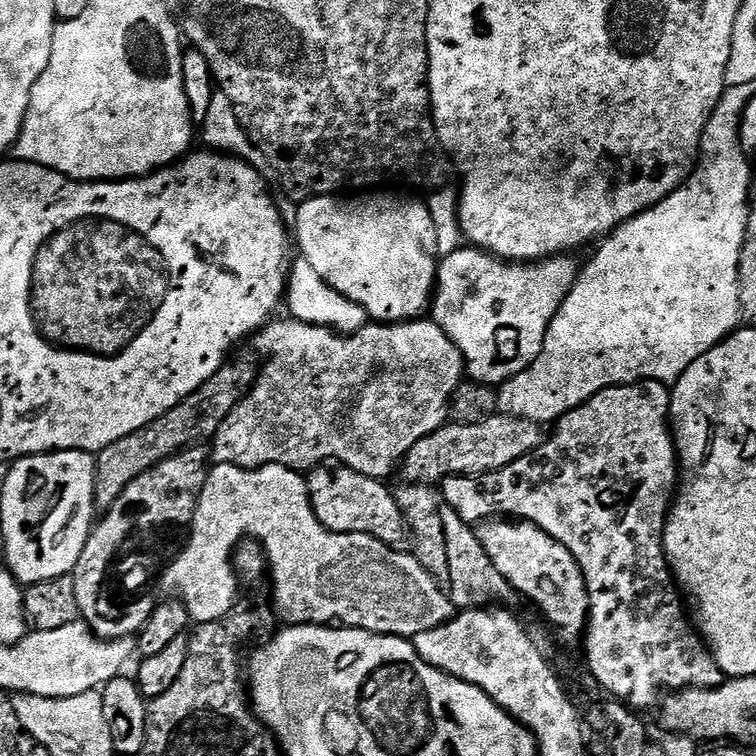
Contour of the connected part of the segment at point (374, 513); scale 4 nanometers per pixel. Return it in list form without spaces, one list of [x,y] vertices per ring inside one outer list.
[[[317,466],[307,473],[308,497],[312,503],[314,514],[322,526],[332,532],[353,532],[354,534],[370,534],[391,548],[403,549],[409,543],[410,533],[404,522],[402,510],[398,510],[398,502],[393,489],[387,488],[387,483],[375,480],[369,476],[358,474],[354,470],[340,466]]]

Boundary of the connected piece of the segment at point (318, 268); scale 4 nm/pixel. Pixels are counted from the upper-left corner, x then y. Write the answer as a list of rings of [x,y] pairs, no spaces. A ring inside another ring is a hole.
[[[372,190],[367,194],[352,194],[347,200],[347,195],[337,194],[335,196],[309,196],[303,201],[304,205],[296,208],[296,219],[294,221],[294,244],[300,247],[299,255],[314,266],[314,274],[322,278],[326,284],[342,294],[347,300],[353,300],[358,306],[367,310],[373,321],[381,324],[398,324],[405,320],[414,320],[425,315],[436,287],[436,269],[438,257],[436,255],[436,235],[434,234],[434,218],[430,214],[427,203],[423,199],[415,200],[412,196],[395,196],[392,190]]]

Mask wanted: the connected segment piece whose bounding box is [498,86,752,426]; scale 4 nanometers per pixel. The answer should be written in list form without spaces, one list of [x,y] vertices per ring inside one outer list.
[[[734,86],[725,91],[724,99],[716,103],[715,113],[708,117],[705,131],[700,139],[698,163],[693,167],[684,183],[674,189],[665,200],[655,204],[653,208],[640,212],[632,220],[628,220],[619,228],[615,228],[607,239],[599,245],[601,248],[593,254],[592,261],[581,267],[580,275],[576,277],[576,285],[570,290],[570,294],[562,302],[558,314],[550,322],[542,346],[542,354],[538,354],[536,361],[530,368],[522,370],[522,374],[518,374],[507,380],[505,384],[499,385],[498,408],[503,415],[521,416],[534,421],[535,424],[548,426],[570,410],[577,408],[579,404],[586,403],[591,396],[598,394],[604,388],[614,388],[618,384],[634,384],[637,380],[675,382],[698,357],[706,354],[714,345],[727,340],[733,332],[741,327],[740,251],[744,245],[744,235],[748,225],[748,198],[750,195],[748,187],[752,184],[752,168],[748,165],[747,158],[744,157],[747,155],[740,147],[740,117],[743,116],[744,108],[748,105],[749,99],[746,90],[740,86]]]

